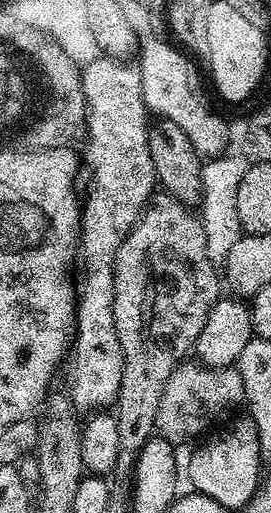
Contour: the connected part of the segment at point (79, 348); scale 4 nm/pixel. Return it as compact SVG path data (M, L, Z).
M94 57L81 68L81 73L86 100L86 152L81 152L80 159L90 184L80 203L82 230L76 267L82 270L82 276L76 279L74 381L68 394L79 412L94 413L109 408L121 389L124 356L113 321L113 263L118 246L155 194L156 176L148 153L148 110L142 96L139 68L121 58Z

